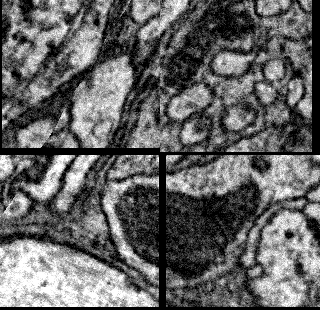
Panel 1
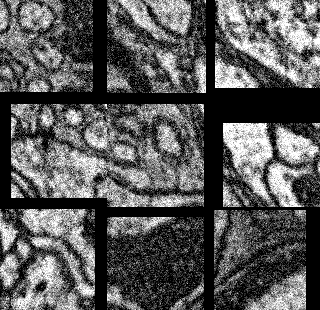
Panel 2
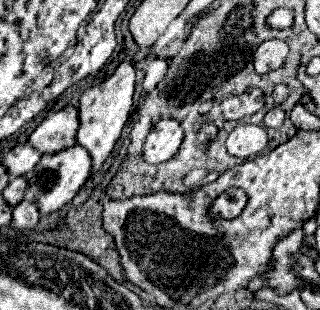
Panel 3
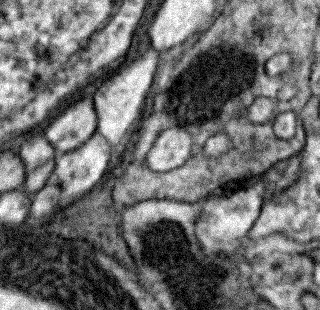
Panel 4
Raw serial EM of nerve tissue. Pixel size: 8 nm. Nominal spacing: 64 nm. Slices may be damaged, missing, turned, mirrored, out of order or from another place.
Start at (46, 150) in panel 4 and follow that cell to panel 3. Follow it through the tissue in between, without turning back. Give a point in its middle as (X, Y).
(22, 160)

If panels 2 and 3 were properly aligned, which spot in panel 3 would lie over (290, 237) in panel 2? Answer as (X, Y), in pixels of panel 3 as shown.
(43, 245)

